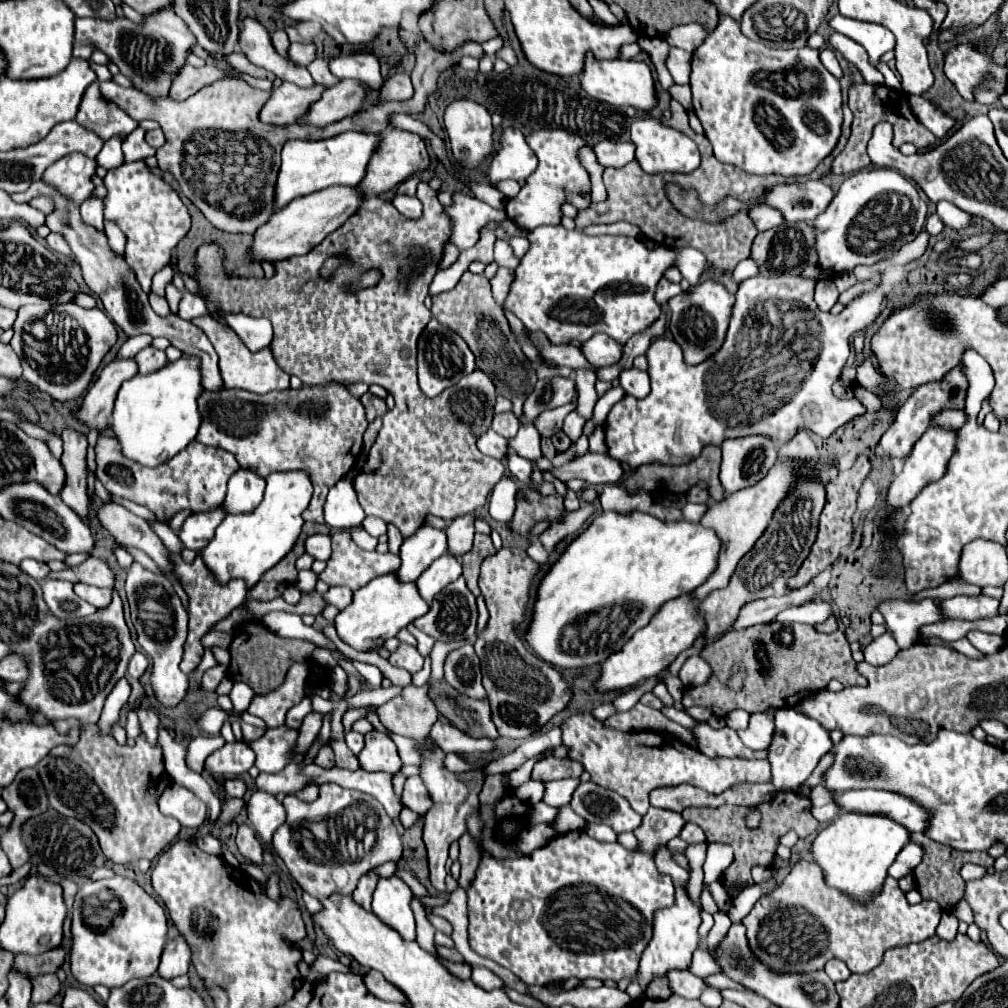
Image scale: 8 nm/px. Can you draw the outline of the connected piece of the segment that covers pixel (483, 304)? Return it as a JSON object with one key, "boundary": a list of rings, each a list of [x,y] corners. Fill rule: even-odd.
{"boundary":[[[465,272],[459,280],[459,284],[449,290],[441,292],[433,298],[433,318],[437,318],[441,324],[449,326],[451,330],[457,330],[473,350],[477,358],[477,368],[485,370],[489,376],[493,376],[493,382],[497,386],[497,392],[513,402],[513,412],[517,418],[521,416],[521,406],[525,398],[529,396],[529,390],[533,390],[537,376],[535,376],[535,366],[525,358],[521,352],[519,342],[515,340],[509,322],[499,308],[499,304],[491,296],[491,284],[483,274],[473,274]]]}

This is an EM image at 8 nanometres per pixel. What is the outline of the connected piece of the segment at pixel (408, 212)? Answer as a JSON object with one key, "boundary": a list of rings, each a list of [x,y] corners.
{"boundary":[[[397,194],[393,198],[393,206],[405,216],[405,218],[419,218],[421,216],[421,202],[415,196]]]}

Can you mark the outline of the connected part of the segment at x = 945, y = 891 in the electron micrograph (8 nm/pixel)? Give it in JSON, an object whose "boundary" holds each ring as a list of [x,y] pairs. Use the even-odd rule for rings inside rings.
{"boundary":[[[913,834],[913,842],[921,844],[925,848],[925,856],[923,856],[923,862],[915,868],[915,878],[917,878],[917,890],[921,892],[923,900],[937,900],[939,906],[943,908],[943,912],[951,912],[955,908],[955,904],[963,898],[963,878],[959,876],[959,870],[961,866],[969,860],[973,864],[981,864],[981,866],[987,866],[989,870],[993,868],[995,864],[995,858],[991,858],[987,852],[959,852],[959,858],[957,858],[957,852],[951,848],[951,846],[945,846],[945,844],[939,844],[931,838],[925,838],[925,834]],[[947,862],[953,862],[951,866],[951,876],[945,876],[943,872],[943,866]]]}

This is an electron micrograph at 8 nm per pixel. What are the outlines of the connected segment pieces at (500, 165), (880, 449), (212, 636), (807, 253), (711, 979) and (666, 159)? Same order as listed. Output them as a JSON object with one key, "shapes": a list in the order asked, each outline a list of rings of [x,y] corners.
{"shapes":[[[[503,128],[501,132],[501,148],[493,156],[489,164],[487,176],[493,184],[499,180],[517,180],[523,182],[529,174],[537,170],[535,152],[523,142],[523,134],[513,128]]],[[[955,366],[951,372],[947,372],[941,380],[937,382],[927,382],[919,386],[911,398],[899,408],[895,422],[889,426],[889,430],[883,434],[879,446],[877,446],[877,456],[883,458],[885,454],[897,458],[897,456],[907,456],[911,446],[923,436],[923,432],[931,426],[931,418],[943,410],[963,410],[965,408],[965,398],[967,398],[967,376],[965,376],[965,366]]],[[[209,632],[201,638],[201,644],[207,648],[207,646],[219,646],[219,648],[227,648],[229,642],[231,642],[231,634],[225,634],[225,632]]],[[[783,222],[781,226],[767,230],[765,234],[757,234],[751,246],[751,258],[759,266],[761,276],[769,276],[769,274],[799,276],[801,270],[811,264],[811,258],[815,254],[813,246],[815,246],[815,234],[811,222],[795,222],[795,224]]],[[[711,974],[711,976],[703,978],[703,982],[711,988],[733,988],[733,986],[737,986],[737,982],[729,982],[729,978],[725,978],[723,974]]],[[[641,118],[631,124],[631,140],[637,146],[637,160],[647,174],[659,172],[693,172],[699,166],[699,150],[697,144],[683,132],[675,132],[675,128],[663,124],[659,118]]]]}

